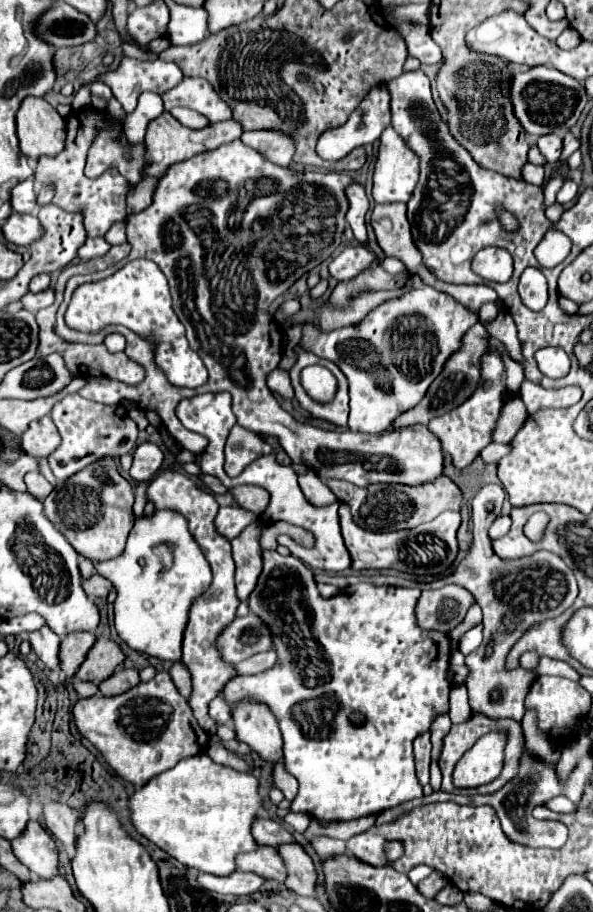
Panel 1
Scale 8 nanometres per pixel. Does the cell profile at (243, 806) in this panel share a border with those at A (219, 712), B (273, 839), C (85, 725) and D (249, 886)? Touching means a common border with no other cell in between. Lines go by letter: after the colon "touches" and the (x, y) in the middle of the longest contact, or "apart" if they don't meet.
A: apart
B: touches (251, 832)
C: touches (170, 768)
D: touches (217, 874)

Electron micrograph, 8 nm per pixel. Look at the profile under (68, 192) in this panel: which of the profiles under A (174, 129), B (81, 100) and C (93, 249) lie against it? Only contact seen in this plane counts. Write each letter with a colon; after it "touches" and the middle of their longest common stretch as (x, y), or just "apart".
A: touches (125, 201)
B: touches (83, 108)
C: touches (95, 237)

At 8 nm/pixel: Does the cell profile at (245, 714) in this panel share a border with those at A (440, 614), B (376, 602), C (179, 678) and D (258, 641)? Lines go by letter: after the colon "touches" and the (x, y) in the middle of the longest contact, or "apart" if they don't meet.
A: apart
B: touches (274, 718)
C: apart
D: apart

